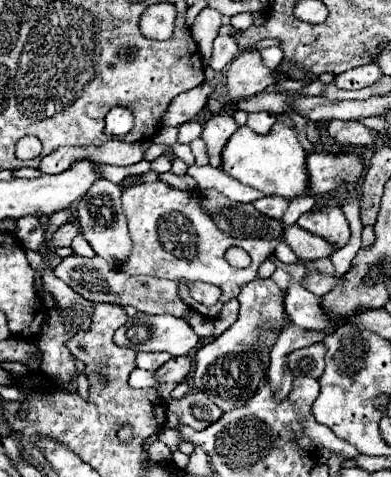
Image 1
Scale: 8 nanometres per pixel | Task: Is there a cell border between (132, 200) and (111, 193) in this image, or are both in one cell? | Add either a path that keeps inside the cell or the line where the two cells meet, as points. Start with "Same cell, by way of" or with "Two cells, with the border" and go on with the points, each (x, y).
Two cells, with the border (119, 267), (125, 263), (132, 248), (127, 219), (122, 211), (122, 187)

